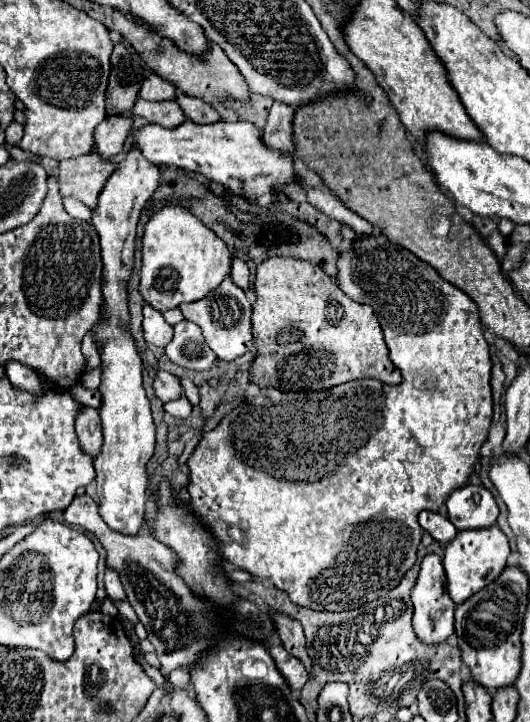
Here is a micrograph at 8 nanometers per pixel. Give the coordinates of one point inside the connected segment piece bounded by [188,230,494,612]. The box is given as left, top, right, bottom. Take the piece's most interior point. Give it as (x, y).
(319, 493)

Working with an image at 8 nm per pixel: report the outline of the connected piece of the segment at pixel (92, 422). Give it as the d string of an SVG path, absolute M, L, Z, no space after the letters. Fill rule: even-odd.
M82 406L76 414L76 434L84 452L96 456L102 446L102 428L100 428L100 414L90 406Z

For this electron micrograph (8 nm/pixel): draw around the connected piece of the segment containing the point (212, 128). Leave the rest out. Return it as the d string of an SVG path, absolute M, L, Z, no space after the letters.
M186 120L178 128L146 124L134 130L132 144L146 160L158 166L168 164L186 172L198 172L258 206L270 206L282 194L282 186L294 180L294 156L266 148L260 130L250 122L214 122L200 126Z

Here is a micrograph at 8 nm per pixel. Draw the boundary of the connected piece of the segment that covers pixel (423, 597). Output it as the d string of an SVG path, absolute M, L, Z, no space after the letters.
M436 554L424 556L424 560L420 564L420 576L412 588L412 604L414 604L412 628L414 628L414 634L420 642L424 642L428 646L438 646L454 634L454 608L456 608L456 604L448 598L446 574L442 568L442 560Z

